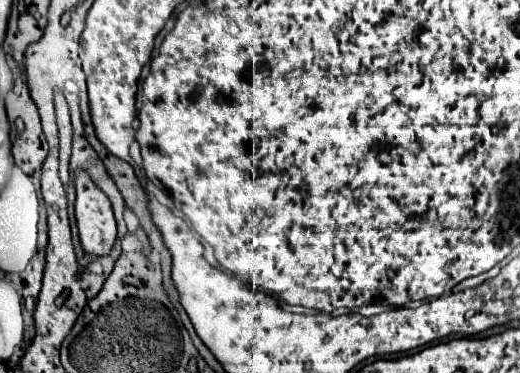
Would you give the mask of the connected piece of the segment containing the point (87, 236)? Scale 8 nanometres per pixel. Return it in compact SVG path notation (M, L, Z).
M78 172L76 176L76 220L82 248L88 254L108 254L116 240L116 222L110 200L94 182Z

